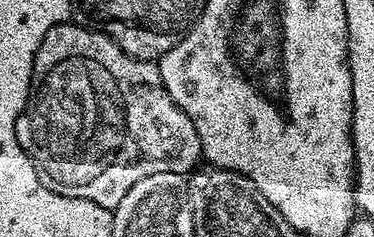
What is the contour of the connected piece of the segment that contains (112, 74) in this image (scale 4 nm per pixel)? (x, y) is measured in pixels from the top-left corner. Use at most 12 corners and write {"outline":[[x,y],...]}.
{"outline":[[94,27],[36,51],[16,139],[56,195],[113,211],[189,174],[192,119]]}

